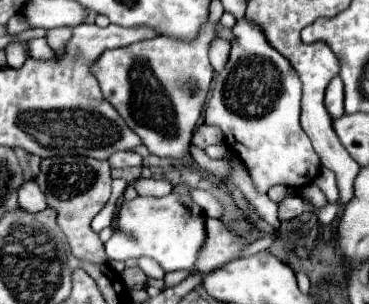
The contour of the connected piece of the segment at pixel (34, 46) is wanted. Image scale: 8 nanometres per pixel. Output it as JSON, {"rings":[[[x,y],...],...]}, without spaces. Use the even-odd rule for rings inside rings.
{"rings":[[[30,39],[28,47],[30,47],[30,57],[34,57],[34,59],[48,60],[55,57],[52,49],[48,47],[46,39]]]}

